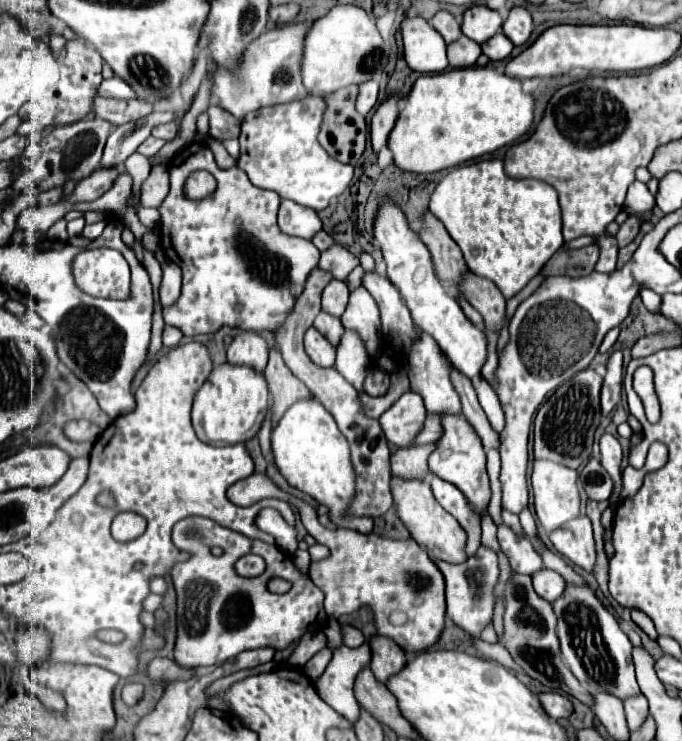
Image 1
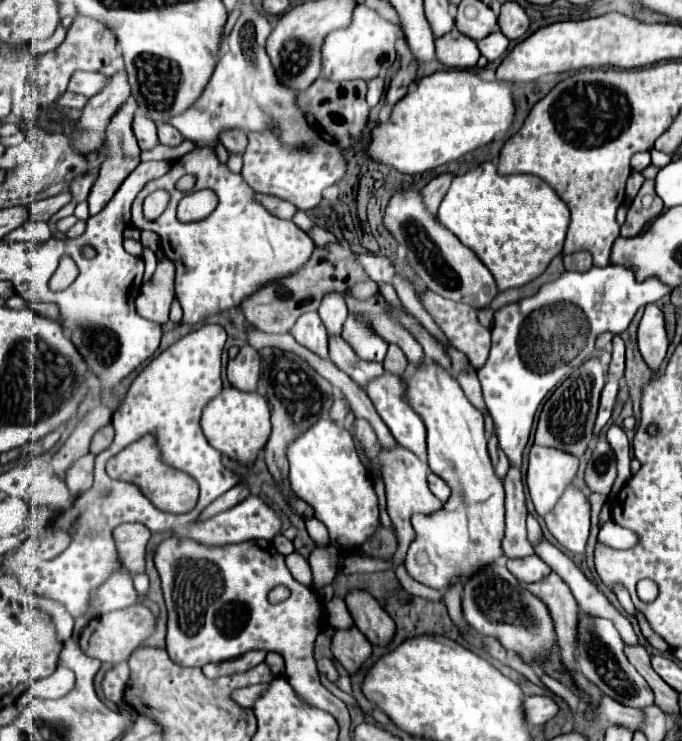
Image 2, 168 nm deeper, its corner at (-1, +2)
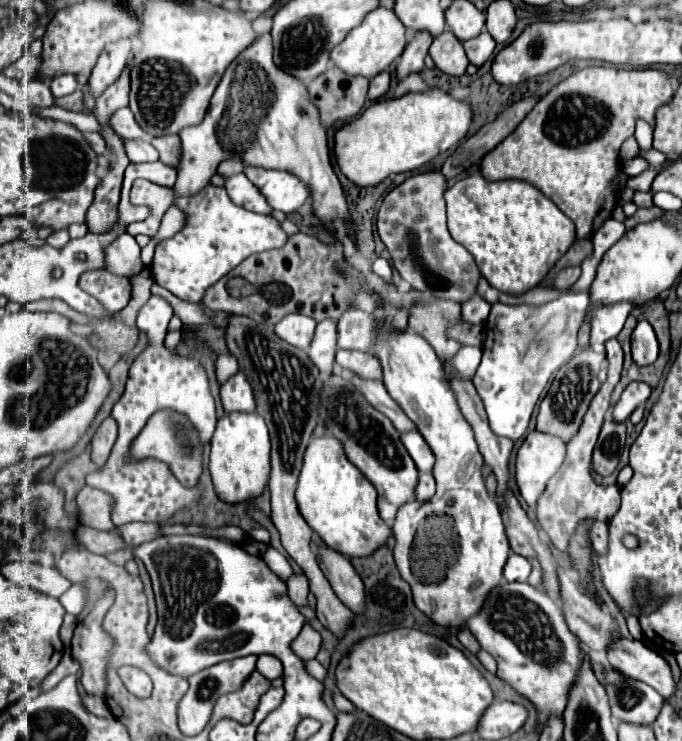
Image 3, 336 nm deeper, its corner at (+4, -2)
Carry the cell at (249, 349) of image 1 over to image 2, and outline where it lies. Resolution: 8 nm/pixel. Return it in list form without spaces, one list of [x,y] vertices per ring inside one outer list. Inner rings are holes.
[[[243,346],[227,364],[227,380],[239,390],[257,390],[259,354],[251,346]]]

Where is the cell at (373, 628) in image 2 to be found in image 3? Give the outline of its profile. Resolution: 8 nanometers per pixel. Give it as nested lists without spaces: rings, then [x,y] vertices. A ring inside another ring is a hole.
[[[324,546],[320,550],[318,562],[320,562],[320,568],[322,568],[324,576],[328,578],[332,590],[340,598],[340,602],[344,606],[348,606],[352,612],[362,614],[366,610],[364,584],[362,584],[360,576],[356,574],[354,566],[350,564],[350,560],[346,560],[342,554]]]

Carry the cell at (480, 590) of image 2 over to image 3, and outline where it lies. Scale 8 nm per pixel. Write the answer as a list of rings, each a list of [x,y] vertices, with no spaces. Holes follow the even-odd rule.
[[[502,580],[498,588],[490,590],[480,612],[468,618],[466,626],[480,646],[496,656],[496,676],[506,680],[540,710],[540,724],[550,716],[562,714],[568,688],[576,678],[576,664],[580,664],[580,642],[568,630],[560,604],[526,582],[510,584]]]

